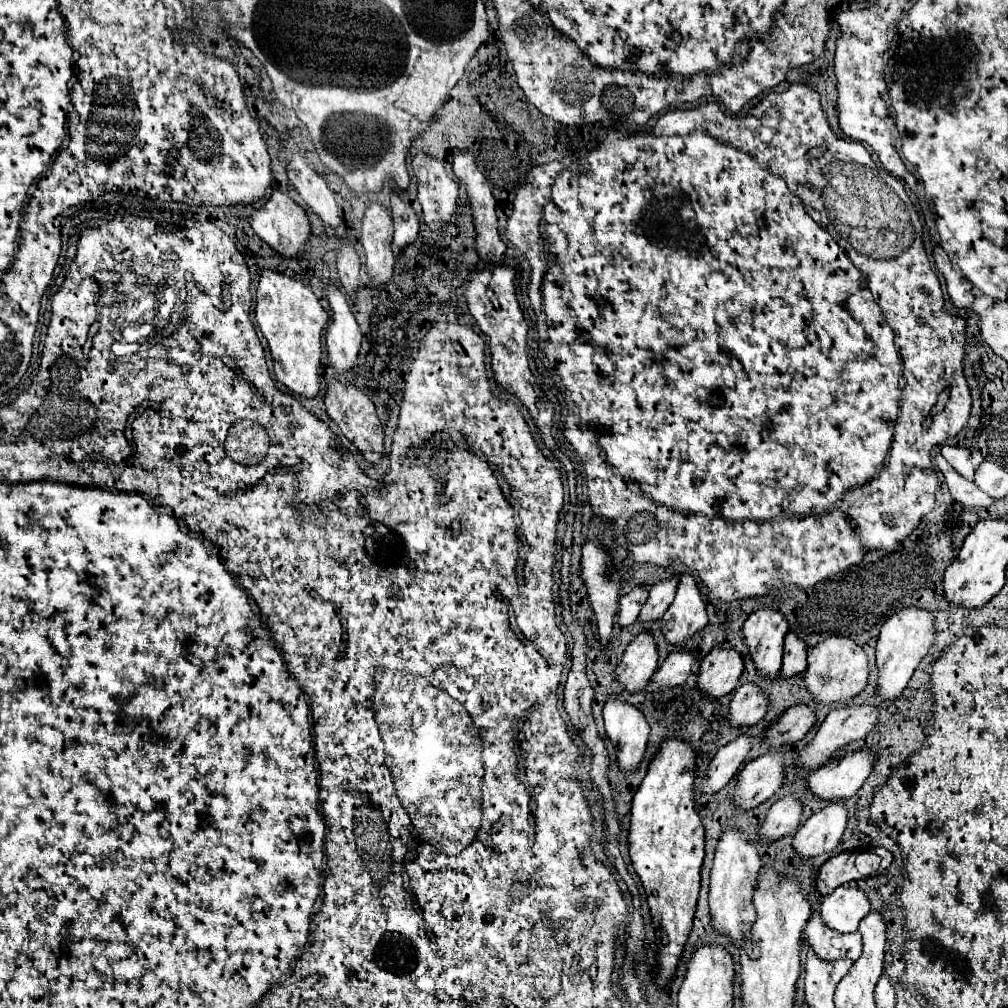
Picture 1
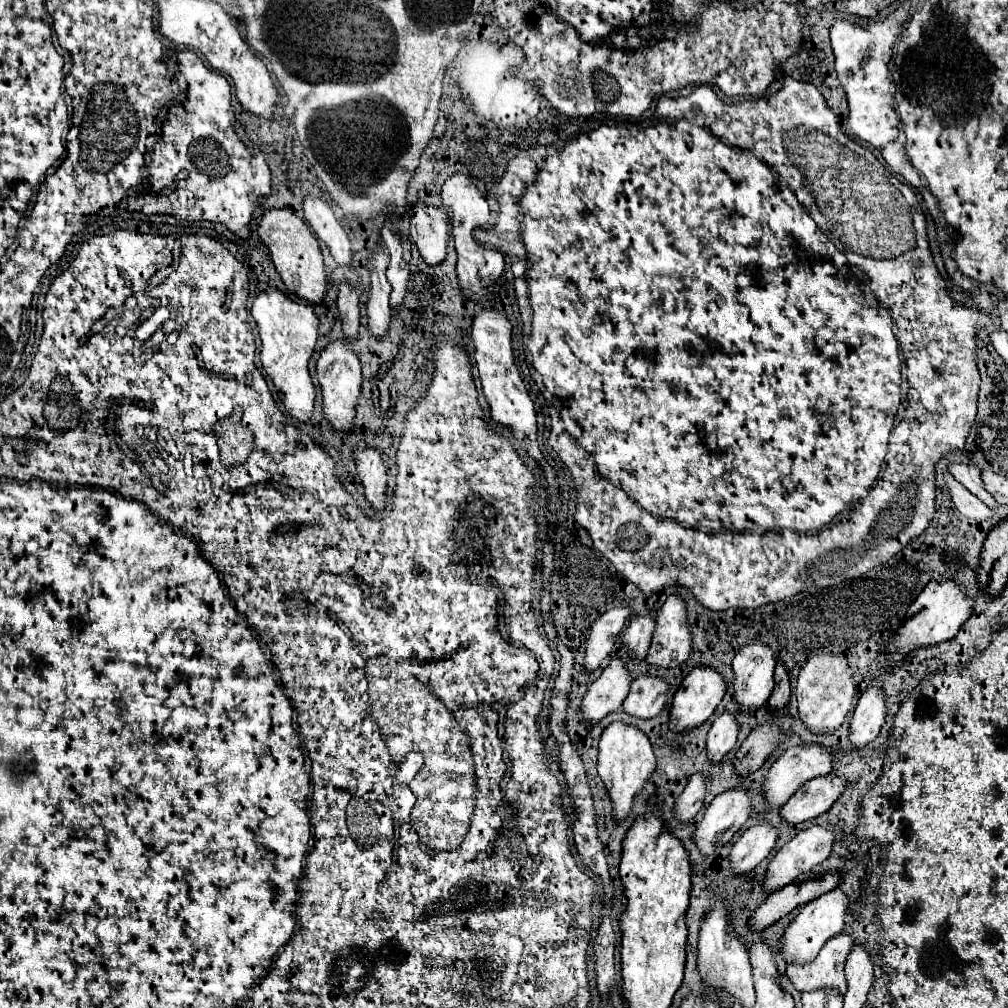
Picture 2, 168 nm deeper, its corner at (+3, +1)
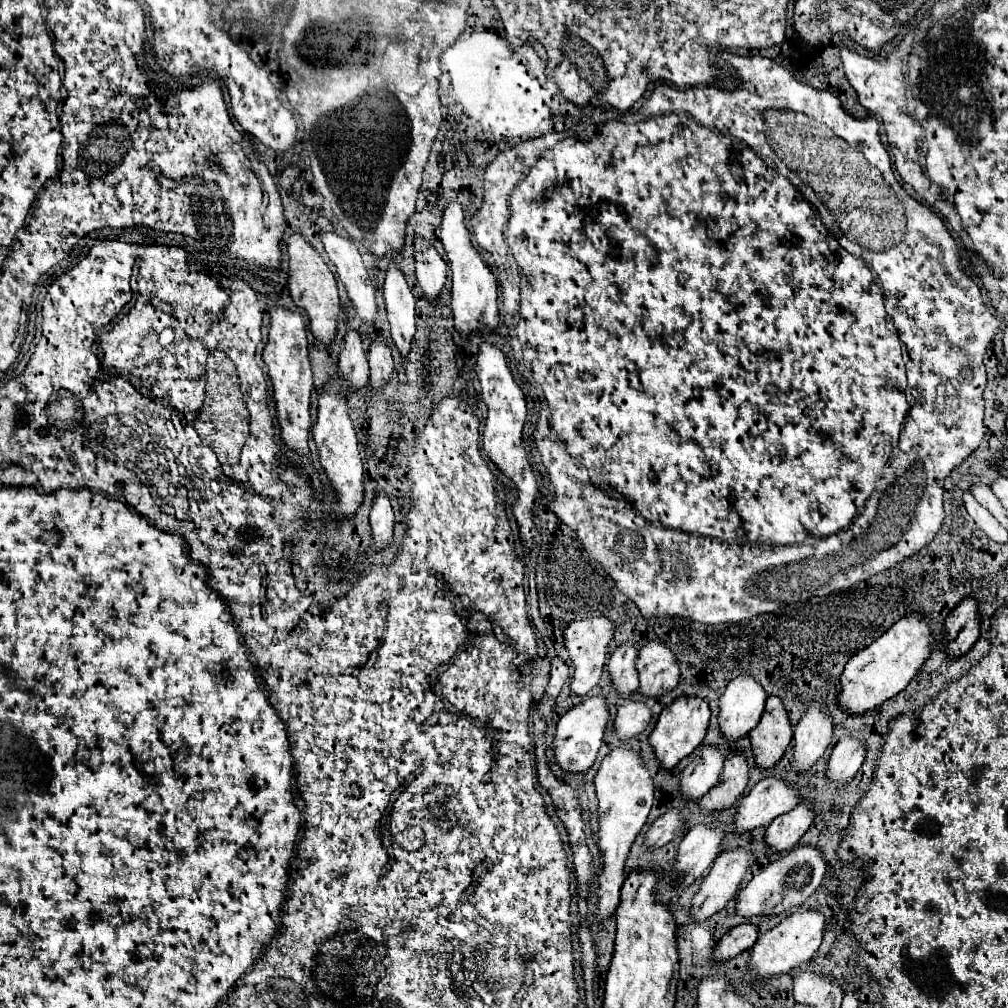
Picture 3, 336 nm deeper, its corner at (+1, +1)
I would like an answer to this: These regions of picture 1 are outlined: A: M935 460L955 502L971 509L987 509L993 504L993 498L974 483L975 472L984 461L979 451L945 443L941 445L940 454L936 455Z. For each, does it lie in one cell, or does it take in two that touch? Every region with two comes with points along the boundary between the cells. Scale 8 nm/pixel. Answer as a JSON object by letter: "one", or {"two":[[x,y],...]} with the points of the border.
{"A":{"two":[[940,453],[960,474],[973,481]]}}

